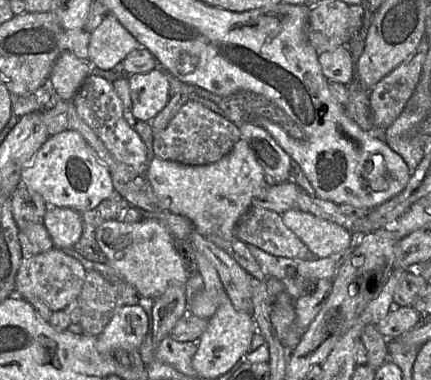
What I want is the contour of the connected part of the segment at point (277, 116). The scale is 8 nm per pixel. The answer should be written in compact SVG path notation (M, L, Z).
M195 88L195 94L210 100L220 109L225 119L237 127L249 123L264 129L266 123L273 123L283 129L291 138L301 140L304 132L278 106L264 95L255 91L238 91L221 97L203 88Z

